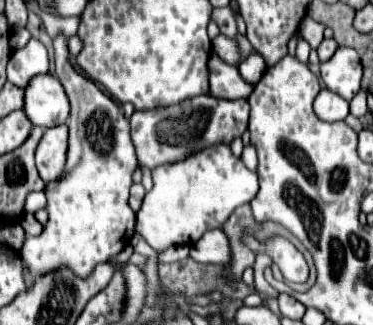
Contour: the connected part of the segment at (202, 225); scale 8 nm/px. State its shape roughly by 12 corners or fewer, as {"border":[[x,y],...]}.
{"border":[[225,145],[153,169],[137,233],[193,245],[249,203],[257,173]]}

